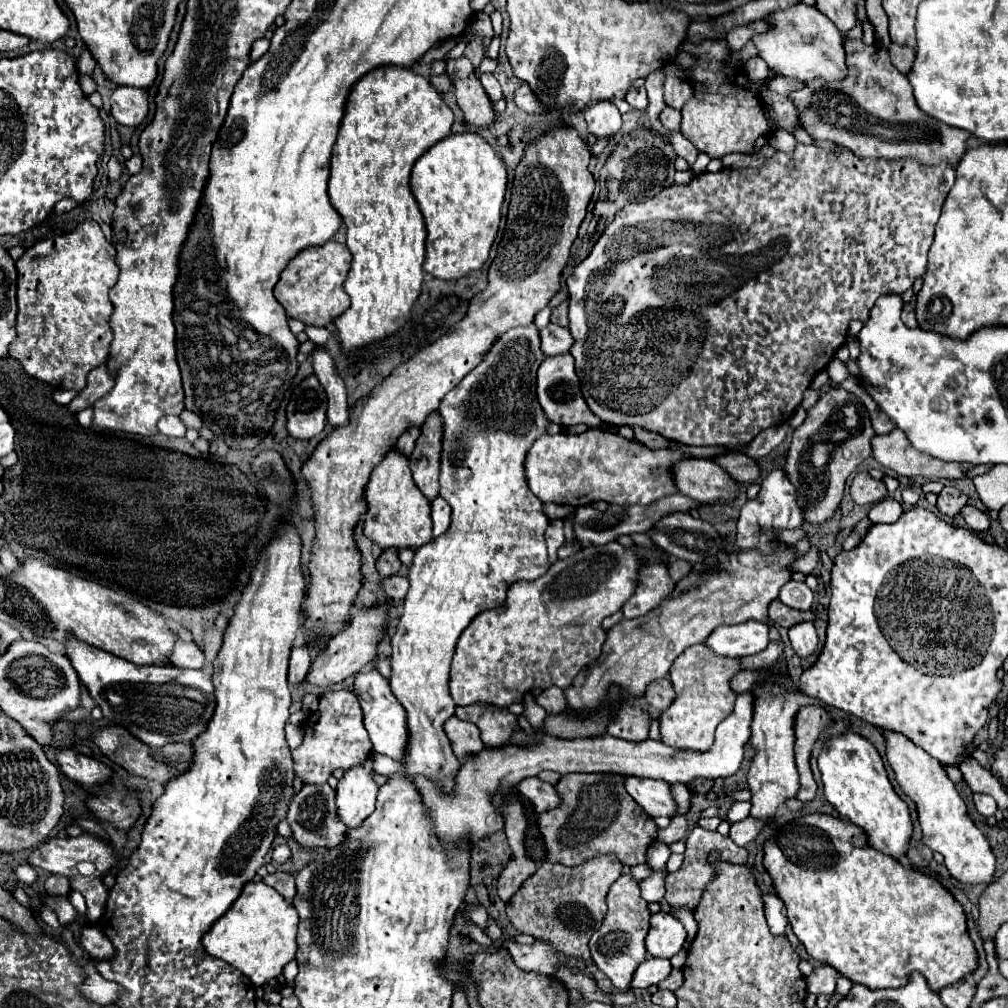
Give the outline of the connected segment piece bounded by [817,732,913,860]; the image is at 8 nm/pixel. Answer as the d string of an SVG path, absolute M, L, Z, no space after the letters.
M843 732L829 738L825 752L821 752L817 758L817 764L821 770L825 798L835 806L839 816L863 828L873 848L897 860L903 858L907 852L909 836L913 832L909 808L895 794L883 768L883 760L873 744L855 732Z

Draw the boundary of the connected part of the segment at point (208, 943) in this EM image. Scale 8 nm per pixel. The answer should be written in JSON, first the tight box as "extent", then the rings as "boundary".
{"extent":[203,882,299,986],"boundary":[[[247,882],[231,908],[203,934],[203,948],[241,970],[253,986],[263,986],[281,974],[283,966],[295,958],[295,932],[299,916],[277,890],[263,882]]]}

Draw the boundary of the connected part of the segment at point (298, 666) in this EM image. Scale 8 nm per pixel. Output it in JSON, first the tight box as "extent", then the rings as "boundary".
{"extent":[289,646,311,684],"boundary":[[[293,646],[291,658],[289,658],[289,682],[299,684],[305,680],[311,666],[311,654],[307,646]]]}

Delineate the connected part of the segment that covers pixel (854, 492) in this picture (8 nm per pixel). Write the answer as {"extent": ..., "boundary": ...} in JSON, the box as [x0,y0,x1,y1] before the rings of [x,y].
{"extent":[851,472,887,504],"boundary":[[[859,472],[851,482],[851,498],[855,504],[875,504],[887,496],[887,488],[881,480],[871,478],[867,472]]]}

